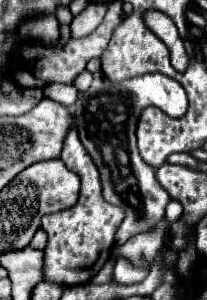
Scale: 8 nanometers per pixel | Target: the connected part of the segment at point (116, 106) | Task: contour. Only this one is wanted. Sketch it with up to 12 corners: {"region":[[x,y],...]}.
{"region":[[94,72],[74,124],[102,194],[126,218],[116,244],[148,232],[170,196],[136,146],[146,106],[186,114],[158,72]]}

